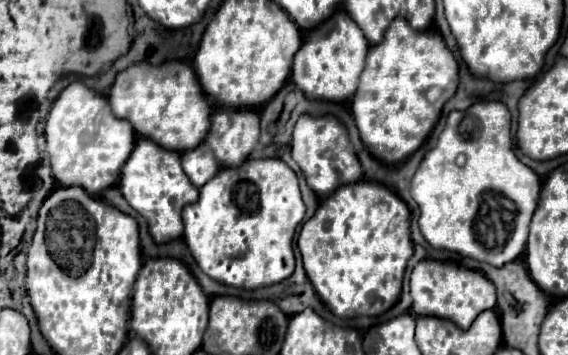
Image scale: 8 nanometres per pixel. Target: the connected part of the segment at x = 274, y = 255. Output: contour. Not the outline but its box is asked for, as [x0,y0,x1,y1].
[184,158,306,290]

